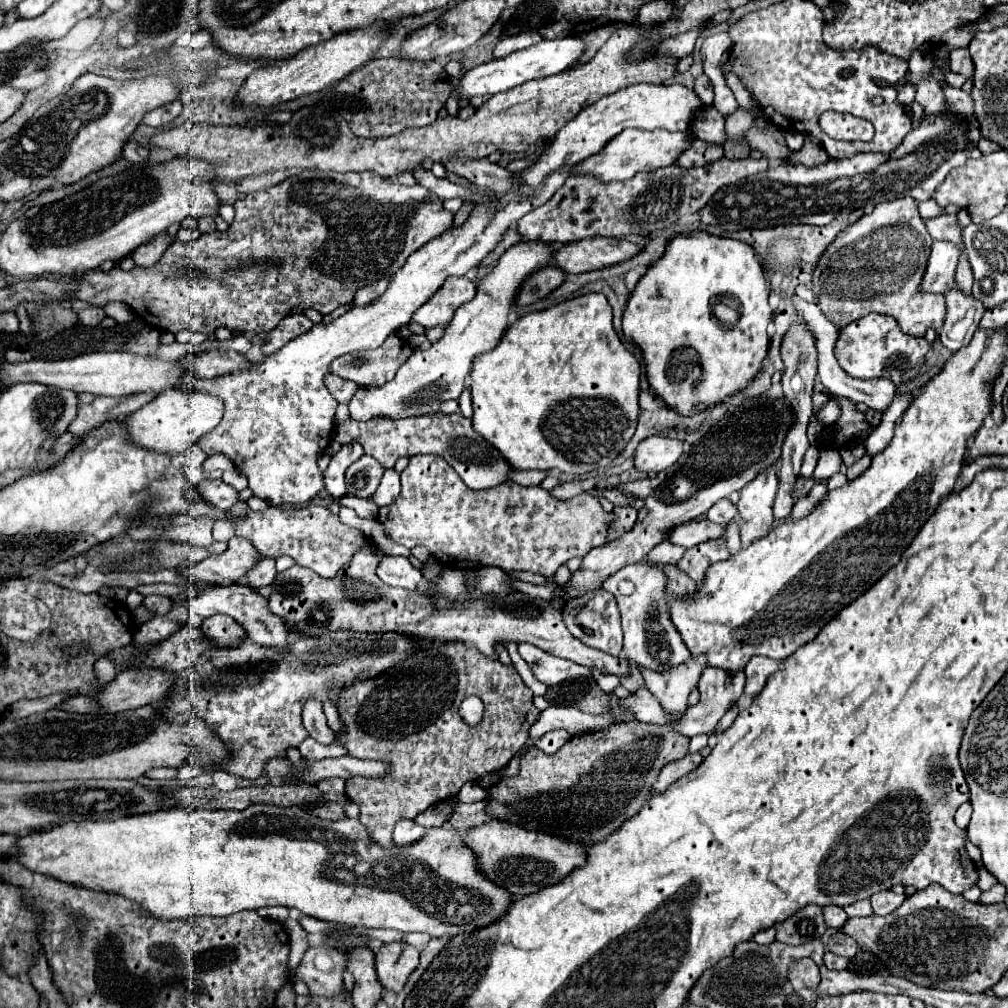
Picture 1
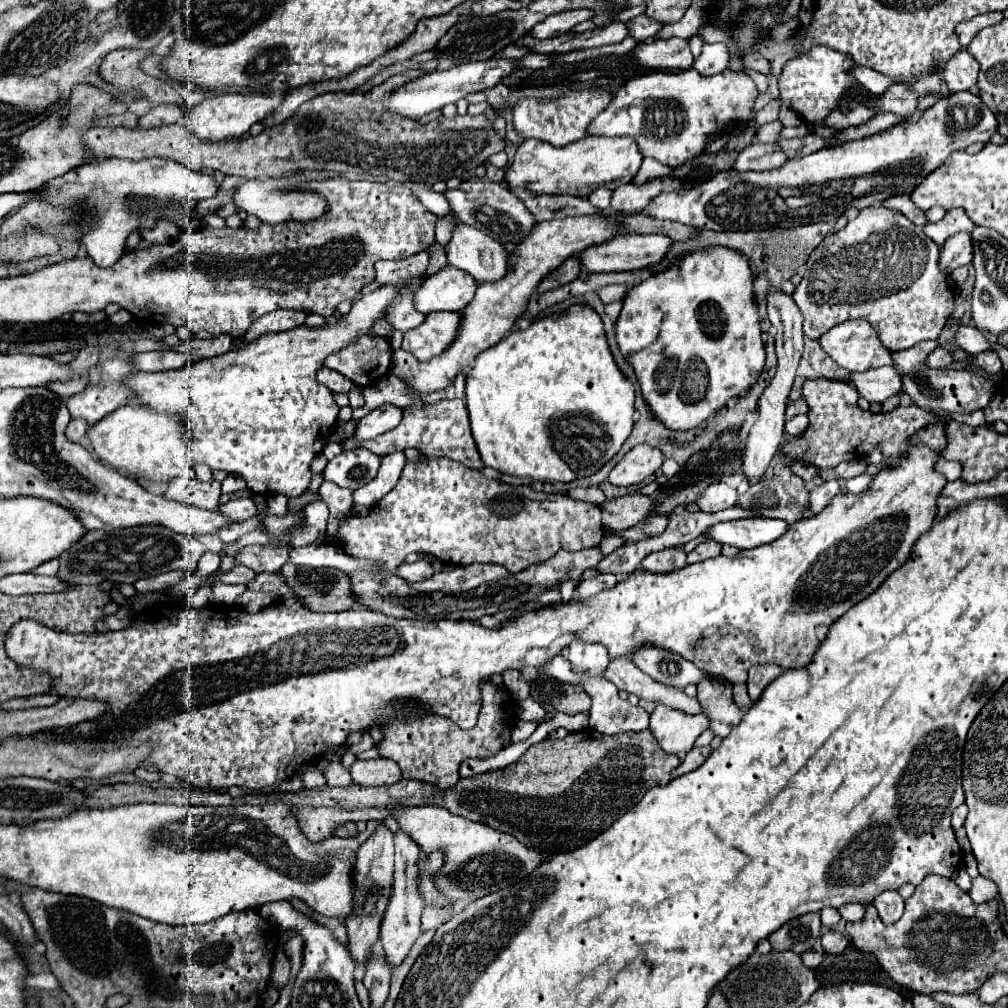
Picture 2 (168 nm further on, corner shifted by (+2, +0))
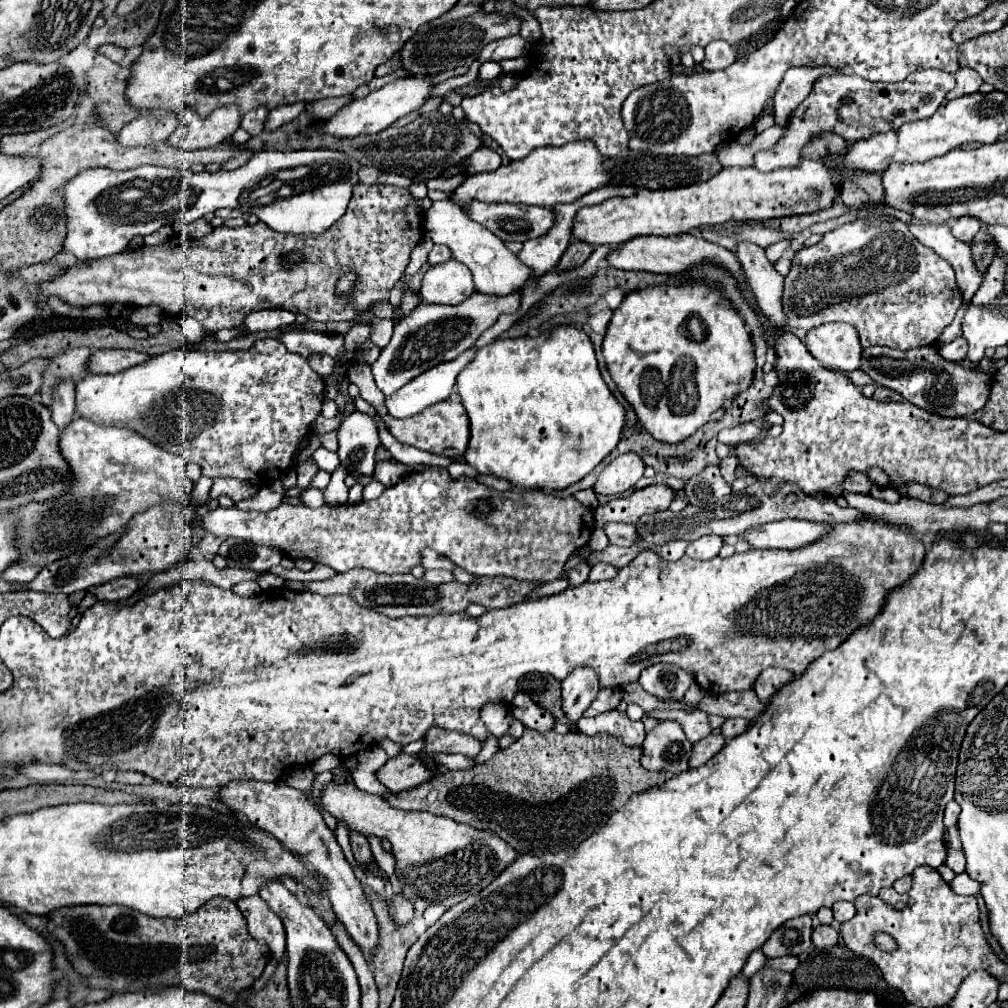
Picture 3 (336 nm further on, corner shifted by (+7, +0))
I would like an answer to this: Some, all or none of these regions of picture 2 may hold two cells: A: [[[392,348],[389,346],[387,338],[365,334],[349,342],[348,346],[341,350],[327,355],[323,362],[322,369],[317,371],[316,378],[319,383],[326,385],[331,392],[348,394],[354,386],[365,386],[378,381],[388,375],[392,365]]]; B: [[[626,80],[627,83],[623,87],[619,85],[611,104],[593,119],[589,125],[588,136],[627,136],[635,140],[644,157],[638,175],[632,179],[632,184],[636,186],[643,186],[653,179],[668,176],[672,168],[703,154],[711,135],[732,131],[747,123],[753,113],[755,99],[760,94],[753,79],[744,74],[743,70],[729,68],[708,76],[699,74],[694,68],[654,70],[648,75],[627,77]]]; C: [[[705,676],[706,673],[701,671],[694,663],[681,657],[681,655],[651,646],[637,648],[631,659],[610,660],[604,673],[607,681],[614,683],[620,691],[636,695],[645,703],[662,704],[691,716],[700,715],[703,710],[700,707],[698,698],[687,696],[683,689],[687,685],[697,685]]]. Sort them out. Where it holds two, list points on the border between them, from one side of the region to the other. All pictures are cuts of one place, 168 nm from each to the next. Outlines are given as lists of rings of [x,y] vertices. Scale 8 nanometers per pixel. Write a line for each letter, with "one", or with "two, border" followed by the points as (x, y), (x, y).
A: two, border (323, 366), (333, 368), (354, 385)
B: two, border (644, 157), (652, 156), (672, 167)
C: two, border (631, 659), (654, 680), (682, 690)

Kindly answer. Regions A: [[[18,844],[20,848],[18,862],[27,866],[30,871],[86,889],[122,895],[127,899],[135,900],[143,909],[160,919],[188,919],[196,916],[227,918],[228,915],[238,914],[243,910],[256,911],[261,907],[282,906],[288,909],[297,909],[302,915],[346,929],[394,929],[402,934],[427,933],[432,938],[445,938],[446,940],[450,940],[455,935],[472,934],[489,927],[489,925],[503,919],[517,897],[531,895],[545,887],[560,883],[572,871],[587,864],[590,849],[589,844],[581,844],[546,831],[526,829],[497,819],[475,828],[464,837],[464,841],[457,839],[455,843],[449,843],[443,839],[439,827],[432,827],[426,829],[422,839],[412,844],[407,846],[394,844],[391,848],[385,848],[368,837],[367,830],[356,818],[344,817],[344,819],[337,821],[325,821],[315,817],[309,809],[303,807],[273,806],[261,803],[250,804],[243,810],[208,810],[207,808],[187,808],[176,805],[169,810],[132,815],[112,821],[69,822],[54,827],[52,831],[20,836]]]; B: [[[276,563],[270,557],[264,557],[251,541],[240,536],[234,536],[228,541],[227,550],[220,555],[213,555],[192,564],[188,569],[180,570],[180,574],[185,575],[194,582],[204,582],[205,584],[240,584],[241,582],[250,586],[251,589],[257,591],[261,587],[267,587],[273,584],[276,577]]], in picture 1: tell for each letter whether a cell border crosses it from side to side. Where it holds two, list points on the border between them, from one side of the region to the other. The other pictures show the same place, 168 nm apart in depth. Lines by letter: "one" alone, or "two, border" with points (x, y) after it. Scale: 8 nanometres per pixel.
A: two, border (463, 842), (474, 852), (478, 859), (479, 871), (516, 897)
B: two, border (264, 557), (244, 575), (241, 579), (242, 581)

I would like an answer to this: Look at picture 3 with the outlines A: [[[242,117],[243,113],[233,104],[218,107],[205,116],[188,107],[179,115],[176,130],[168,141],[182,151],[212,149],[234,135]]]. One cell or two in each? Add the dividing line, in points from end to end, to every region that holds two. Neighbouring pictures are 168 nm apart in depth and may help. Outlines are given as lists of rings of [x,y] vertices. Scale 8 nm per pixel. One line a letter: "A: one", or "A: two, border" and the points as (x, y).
A: one

